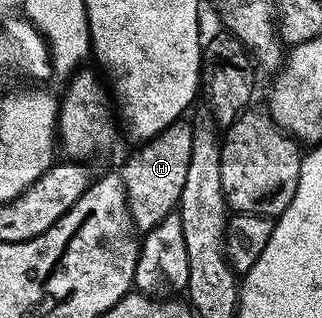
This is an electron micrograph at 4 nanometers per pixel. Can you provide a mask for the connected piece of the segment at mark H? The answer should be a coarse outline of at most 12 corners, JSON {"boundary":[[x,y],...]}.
{"boundary":[[177,121],[125,161],[137,232],[179,208],[193,145]]}

